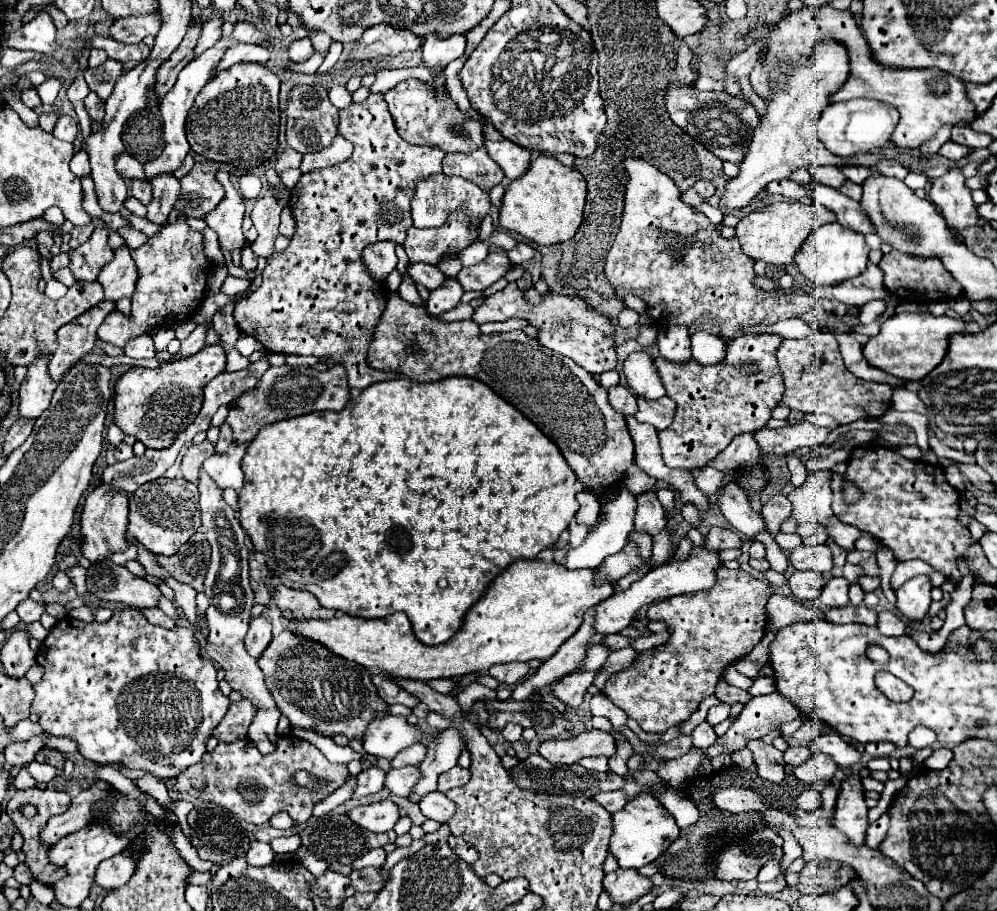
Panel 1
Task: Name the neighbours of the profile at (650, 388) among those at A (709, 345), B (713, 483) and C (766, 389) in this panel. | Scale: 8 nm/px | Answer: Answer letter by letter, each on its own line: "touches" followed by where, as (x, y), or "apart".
A: apart
B: apart
C: touches (659, 376)

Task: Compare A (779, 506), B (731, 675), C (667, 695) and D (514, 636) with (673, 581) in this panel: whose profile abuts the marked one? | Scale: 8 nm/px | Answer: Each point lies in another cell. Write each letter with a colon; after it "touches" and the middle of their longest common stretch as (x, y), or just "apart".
A: apart
B: apart
C: touches (689, 593)
D: touches (606, 598)

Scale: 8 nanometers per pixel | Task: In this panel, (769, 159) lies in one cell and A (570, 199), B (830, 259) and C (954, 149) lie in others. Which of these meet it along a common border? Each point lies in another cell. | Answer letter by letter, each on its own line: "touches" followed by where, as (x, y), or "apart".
A: apart
B: apart
C: touches (944, 156)

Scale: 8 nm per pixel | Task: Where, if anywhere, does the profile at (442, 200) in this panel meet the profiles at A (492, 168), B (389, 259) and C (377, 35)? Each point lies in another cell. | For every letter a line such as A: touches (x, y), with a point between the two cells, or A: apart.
A: touches (465, 179)
B: apart
C: apart

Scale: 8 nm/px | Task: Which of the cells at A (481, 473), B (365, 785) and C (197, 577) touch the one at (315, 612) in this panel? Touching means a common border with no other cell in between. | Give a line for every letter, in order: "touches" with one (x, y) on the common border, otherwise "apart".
A: touches (312, 594)
B: apart
C: apart

